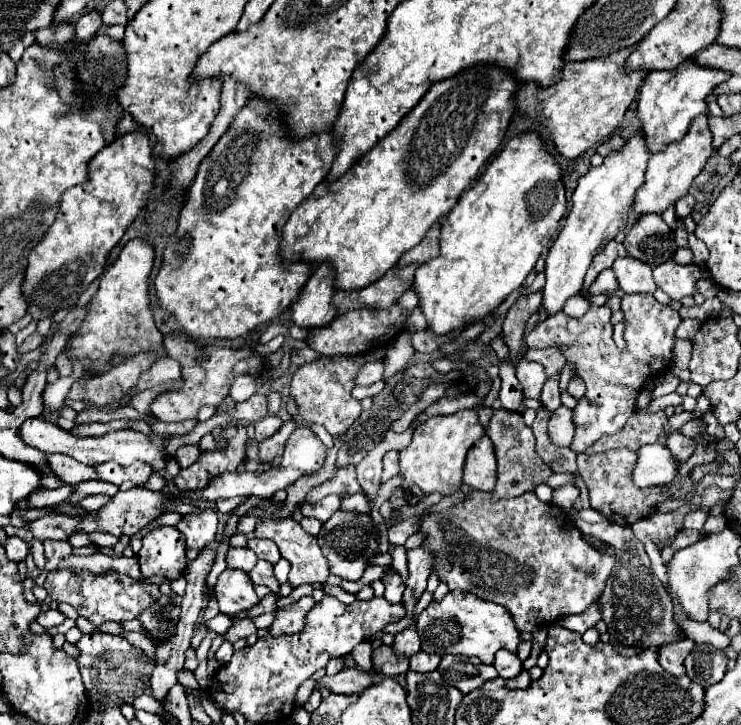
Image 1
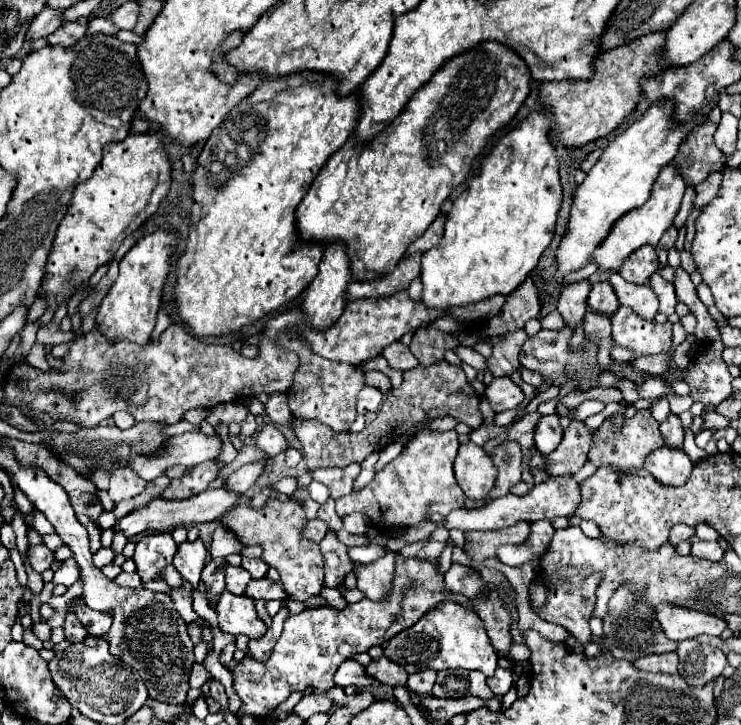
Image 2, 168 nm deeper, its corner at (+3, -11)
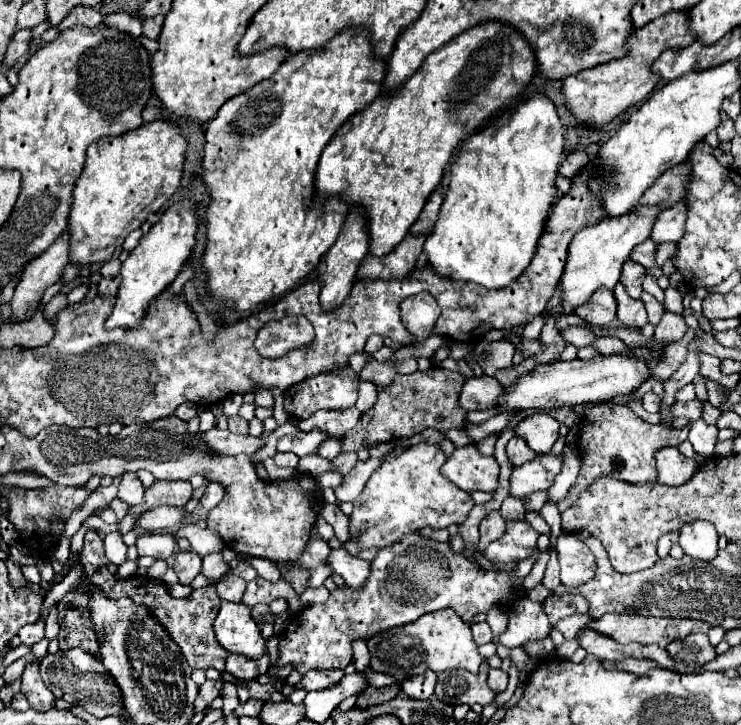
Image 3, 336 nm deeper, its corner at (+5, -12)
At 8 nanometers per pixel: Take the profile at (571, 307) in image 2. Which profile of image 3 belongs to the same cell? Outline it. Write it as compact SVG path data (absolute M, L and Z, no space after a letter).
M549 318L547 324L541 330L539 340L545 346L543 346L541 352L535 354L537 362L555 362L555 360L559 360L561 352L565 350L565 340L561 338L561 332L555 328L555 322L557 322L557 318Z

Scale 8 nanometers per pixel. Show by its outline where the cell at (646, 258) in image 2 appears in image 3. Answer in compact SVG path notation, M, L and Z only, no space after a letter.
M627 260L623 264L623 272L621 272L621 284L625 286L627 294L631 298L641 298L641 284L643 284L643 278L645 278L645 268L641 264L635 264L633 260Z

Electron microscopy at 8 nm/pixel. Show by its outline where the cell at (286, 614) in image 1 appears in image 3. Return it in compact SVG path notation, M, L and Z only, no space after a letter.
M269 654L261 656L259 660L247 660L245 656L229 656L227 666L225 666L225 670L231 676L235 676L237 680L243 680L243 682L257 680L257 676L267 672L267 668L269 668Z

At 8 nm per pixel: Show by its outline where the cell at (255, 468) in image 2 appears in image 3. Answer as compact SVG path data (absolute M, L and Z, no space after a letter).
M209 482L209 486L205 488L205 494L199 500L199 508L201 512L209 512L213 510L225 496L225 488L221 488L219 482Z

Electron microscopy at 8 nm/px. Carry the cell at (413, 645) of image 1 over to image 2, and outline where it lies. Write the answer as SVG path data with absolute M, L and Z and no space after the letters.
M385 655L379 657L379 659L373 659L367 665L367 671L377 681L381 681L385 685L393 685L393 687L395 685L405 685L407 683L407 677L409 677L409 673L399 663L395 663L393 659L387 659Z

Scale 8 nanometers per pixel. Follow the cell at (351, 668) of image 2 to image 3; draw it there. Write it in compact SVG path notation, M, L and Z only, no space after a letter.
M309 670L303 678L295 684L295 690L303 688L305 692L327 688L327 684L335 684L335 680L343 678L343 670Z

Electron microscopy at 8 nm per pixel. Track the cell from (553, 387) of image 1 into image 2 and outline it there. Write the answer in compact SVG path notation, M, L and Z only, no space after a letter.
M539 411L529 413L529 415L525 415L523 419L519 419L519 421L511 427L511 431L509 431L509 435L507 435L509 439L517 441L517 443L521 445L521 449L523 449L523 481L527 481L527 483L531 483L531 485L533 485L533 477L531 477L529 469L527 469L527 461L529 461L529 449L533 447L535 425L539 423L539 419L541 419L541 413L539 413Z

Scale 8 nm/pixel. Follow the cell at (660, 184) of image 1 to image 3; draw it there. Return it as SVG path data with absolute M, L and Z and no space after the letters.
M641 208L641 212L635 212L635 216L615 216L605 218L595 226L583 228L569 244L569 256L565 264L565 272L561 276L561 314L575 312L581 304L585 304L591 294L599 288L613 290L621 276L621 266L629 258L631 250L649 238L651 224L655 222L659 214L651 212L651 208Z

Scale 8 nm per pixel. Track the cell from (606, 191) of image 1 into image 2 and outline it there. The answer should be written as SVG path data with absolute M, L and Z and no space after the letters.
M655 103L629 129L609 143L597 165L587 173L585 181L575 191L571 219L555 253L555 277L559 283L591 261L593 251L605 241L621 215L641 207L649 199L651 185L659 169L675 159L681 141L685 141L691 129L691 121L685 125L675 125L671 121L671 103Z

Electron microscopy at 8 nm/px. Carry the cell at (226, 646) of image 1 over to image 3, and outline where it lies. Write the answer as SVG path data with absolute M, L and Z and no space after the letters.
M177 552L173 570L179 576L181 584L191 584L201 572L201 558L195 552Z

